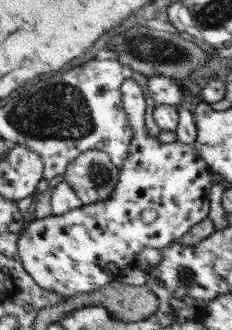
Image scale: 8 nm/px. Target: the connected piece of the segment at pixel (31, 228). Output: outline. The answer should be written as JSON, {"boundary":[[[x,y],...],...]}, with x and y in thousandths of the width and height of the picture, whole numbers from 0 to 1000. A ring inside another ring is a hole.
{"boundary":[[[573,239],[534,248],[526,276],[543,342],[578,391],[578,424],[565,427],[560,467],[517,512],[513,552],[478,597],[466,609],[362,618],[280,648],[224,648],[190,664],[147,667],[82,706],[82,770],[116,824],[185,876],[272,891],[280,900],[332,897],[349,885],[405,885],[453,870],[530,815],[582,806],[591,785],[573,785],[573,773],[651,748],[711,755],[772,730],[841,682],[901,661],[901,573],[918,567],[918,536],[892,488],[841,439],[772,427],[703,433],[647,403],[629,364],[638,291]],[[634,633],[677,642],[659,676],[616,670],[616,645]]]}

